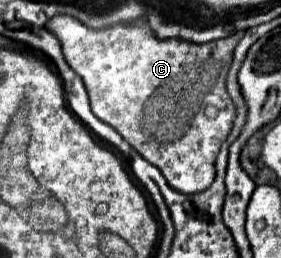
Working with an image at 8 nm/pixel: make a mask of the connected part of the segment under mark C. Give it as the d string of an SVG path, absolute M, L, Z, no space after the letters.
M55 16L49 30L61 40L65 60L81 76L93 114L113 126L147 162L157 166L169 186L197 194L213 182L213 160L231 132L235 106L225 90L231 56L243 32L213 44L153 40L145 20L91 30L71 16Z

